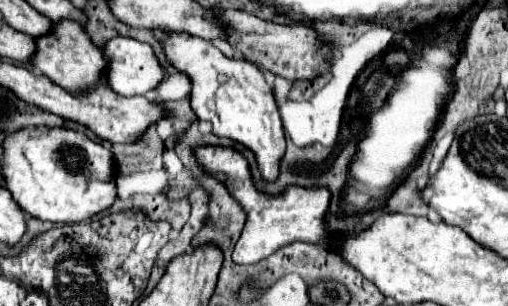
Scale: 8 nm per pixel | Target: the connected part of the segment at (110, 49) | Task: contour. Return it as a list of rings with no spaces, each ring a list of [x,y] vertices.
[[[116,37],[104,45],[104,55],[106,59],[110,59],[104,83],[112,87],[112,91],[116,91],[118,95],[124,95],[124,97],[146,95],[152,89],[156,89],[164,79],[164,67],[160,65],[152,45],[148,43],[140,43],[130,37]]]

